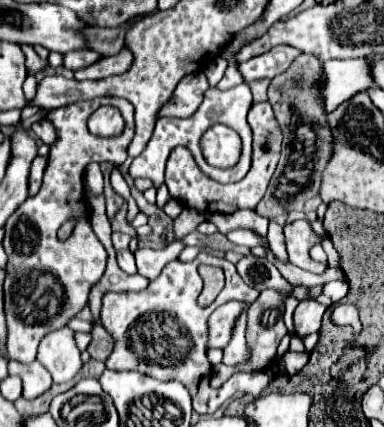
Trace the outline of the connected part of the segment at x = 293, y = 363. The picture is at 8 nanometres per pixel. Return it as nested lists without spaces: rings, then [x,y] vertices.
[[[287,351],[283,355],[283,363],[285,363],[285,369],[289,375],[295,375],[299,373],[309,361],[309,355],[307,353],[293,353],[293,351]]]

